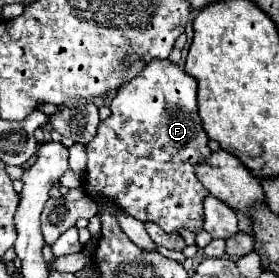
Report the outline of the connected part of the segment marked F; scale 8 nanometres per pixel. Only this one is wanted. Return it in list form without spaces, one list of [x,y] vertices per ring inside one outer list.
[[[168,60],[150,62],[140,76],[122,86],[110,104],[110,118],[100,122],[94,140],[86,146],[88,170],[86,178],[82,178],[82,187],[86,188],[86,192],[94,198],[110,198],[118,202],[118,206],[122,206],[134,218],[142,222],[152,220],[164,232],[200,232],[204,222],[202,202],[208,190],[204,190],[202,182],[198,180],[196,166],[210,158],[212,150],[198,116],[196,88],[196,80]]]

